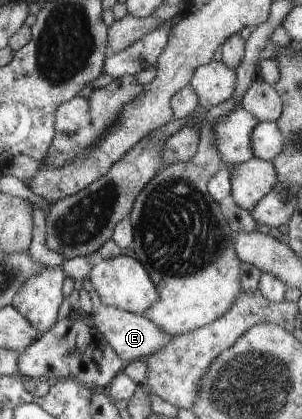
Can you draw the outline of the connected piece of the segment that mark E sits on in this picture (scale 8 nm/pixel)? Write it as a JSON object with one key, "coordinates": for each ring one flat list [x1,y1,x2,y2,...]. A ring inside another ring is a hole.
{"coordinates":[[102,304,98,310,92,310,89,318,92,319,93,325,104,336,114,352,127,363,138,359,146,360,147,357,160,351,164,345,167,345,174,338,143,315,129,313]]}

